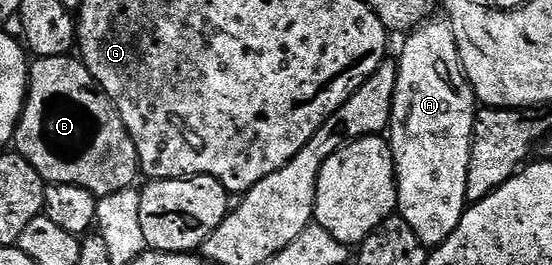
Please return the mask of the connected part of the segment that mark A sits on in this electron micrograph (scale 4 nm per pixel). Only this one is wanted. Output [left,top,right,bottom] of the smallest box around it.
[389,17,477,248]

